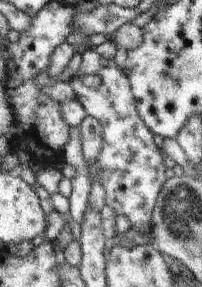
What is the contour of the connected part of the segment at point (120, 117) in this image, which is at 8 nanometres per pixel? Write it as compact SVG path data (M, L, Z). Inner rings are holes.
M92 47L81 51L81 57L81 76L97 76L101 83L96 88L90 88L84 86L80 79L72 78L69 84L87 114L93 116L101 126L103 147L95 162L95 168L100 170L96 176L102 179L101 183L106 192L105 204L113 208L117 216L126 216L131 228L146 232L150 229L153 208L166 180L164 154L154 143L153 132L148 130L140 118L128 77L125 71L116 65L114 58L102 57Z

